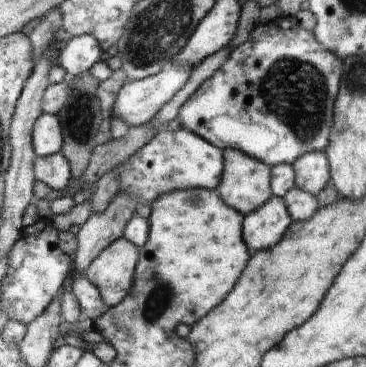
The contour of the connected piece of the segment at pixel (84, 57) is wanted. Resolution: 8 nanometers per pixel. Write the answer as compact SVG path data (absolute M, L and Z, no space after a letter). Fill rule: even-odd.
M90 35L70 38L64 49L58 53L59 65L67 72L67 76L72 78L88 72L93 64L104 60L106 56L98 41Z

